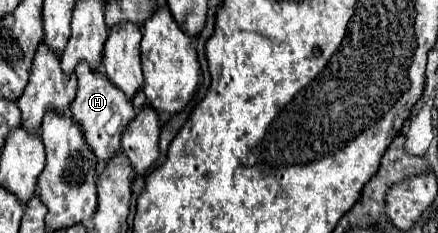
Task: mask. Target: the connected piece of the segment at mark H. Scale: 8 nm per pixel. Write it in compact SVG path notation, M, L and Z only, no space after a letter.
M81 62L79 68L75 68L75 74L79 84L77 84L77 96L71 104L71 114L77 126L81 128L87 146L97 156L97 164L103 166L111 158L121 154L121 134L127 122L131 122L131 118L135 118L137 112L133 110L131 102L127 102L127 98L123 98L123 94L119 94L119 90L115 90L115 86L107 82L107 78L101 72L89 70L85 62Z

